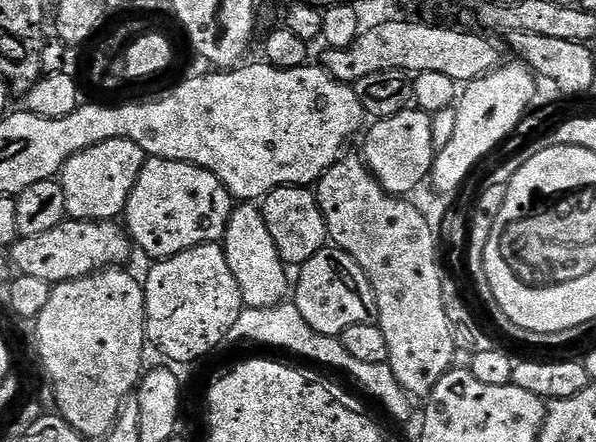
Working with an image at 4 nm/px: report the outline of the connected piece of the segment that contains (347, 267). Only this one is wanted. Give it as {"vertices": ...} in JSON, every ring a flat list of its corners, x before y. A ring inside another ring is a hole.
{"vertices":[[327,247,297,270,296,284,292,289,292,303,304,315,304,323,320,335,341,338,348,327,356,323,377,322,376,295,364,271,343,249]]}

